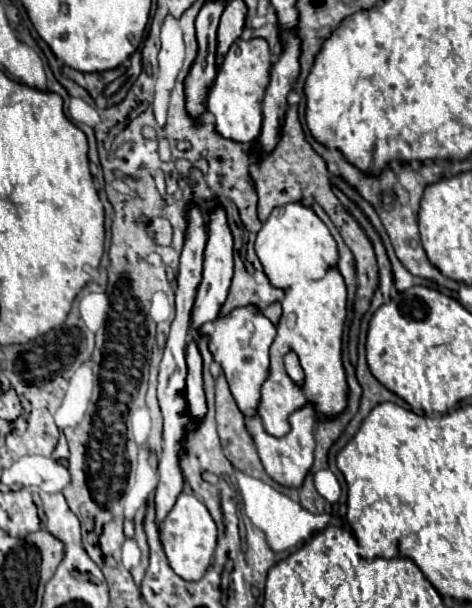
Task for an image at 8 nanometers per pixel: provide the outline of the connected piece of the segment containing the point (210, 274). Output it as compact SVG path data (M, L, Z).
M214 209L208 215L208 245L204 249L202 283L198 287L194 309L192 309L192 327L194 327L196 339L198 339L200 327L206 321L214 321L218 317L220 307L222 307L222 303L226 301L226 295L228 295L230 279L232 279L232 235L230 235L230 229L226 225L226 213L222 209Z

